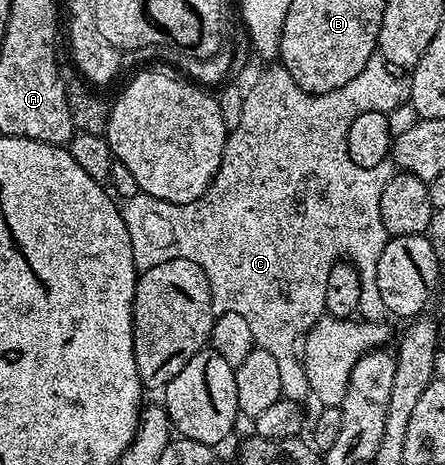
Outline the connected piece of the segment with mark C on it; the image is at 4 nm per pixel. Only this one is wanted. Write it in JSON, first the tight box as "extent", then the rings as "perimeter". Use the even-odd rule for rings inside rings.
{"extent":[122,53,409,404],"perimeter":[[[379,53],[366,61],[366,69],[354,81],[321,95],[303,91],[283,65],[265,67],[268,68],[257,77],[256,84],[244,91],[242,121],[238,129],[229,131],[222,165],[206,193],[189,203],[171,203],[141,193],[123,200],[122,210],[131,229],[138,229],[146,219],[150,223],[150,217],[166,215],[166,219],[178,221],[178,233],[184,233],[178,237],[190,237],[190,257],[208,278],[213,312],[239,313],[249,323],[255,346],[266,349],[278,361],[283,398],[303,404],[310,392],[298,344],[325,314],[328,278],[333,278],[336,264],[350,262],[358,269],[360,293],[356,309],[361,318],[379,323],[388,315],[378,288],[377,261],[390,238],[386,225],[382,225],[380,206],[382,189],[392,179],[394,167],[391,162],[374,165],[374,169],[354,165],[346,149],[346,133],[354,117],[362,117],[362,113],[389,113],[407,104],[409,80],[389,67]]]}

